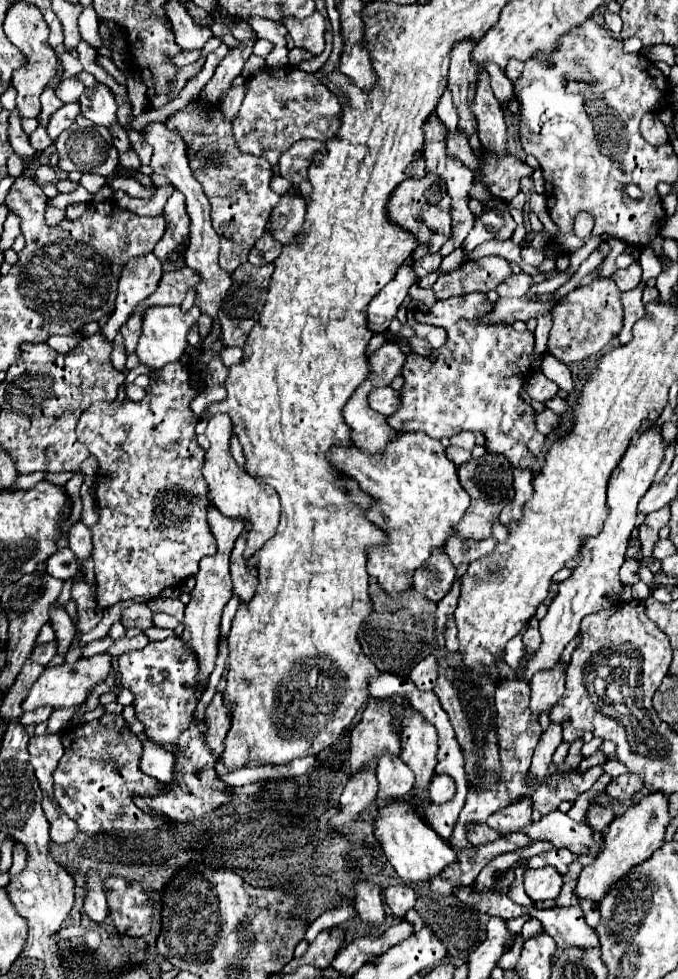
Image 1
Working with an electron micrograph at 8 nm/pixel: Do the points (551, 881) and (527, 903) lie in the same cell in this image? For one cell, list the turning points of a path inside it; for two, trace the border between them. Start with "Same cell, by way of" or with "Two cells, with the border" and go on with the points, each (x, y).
Two cells, with the border (528, 867), (524, 875), (525, 890), (526, 895), (529, 895), (530, 899), (532, 899), (532, 901), (535, 902)

